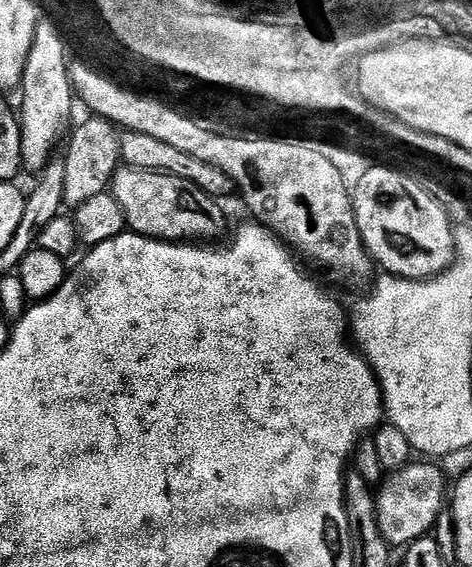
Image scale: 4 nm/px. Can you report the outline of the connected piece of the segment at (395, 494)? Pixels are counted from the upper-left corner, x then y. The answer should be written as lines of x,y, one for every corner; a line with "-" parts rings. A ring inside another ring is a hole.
410,462
399,470
386,474
376,488
376,510
378,528
382,537
390,545
408,545
417,539
426,538
441,515
441,506
447,503
447,479
440,466
432,467
432,462

